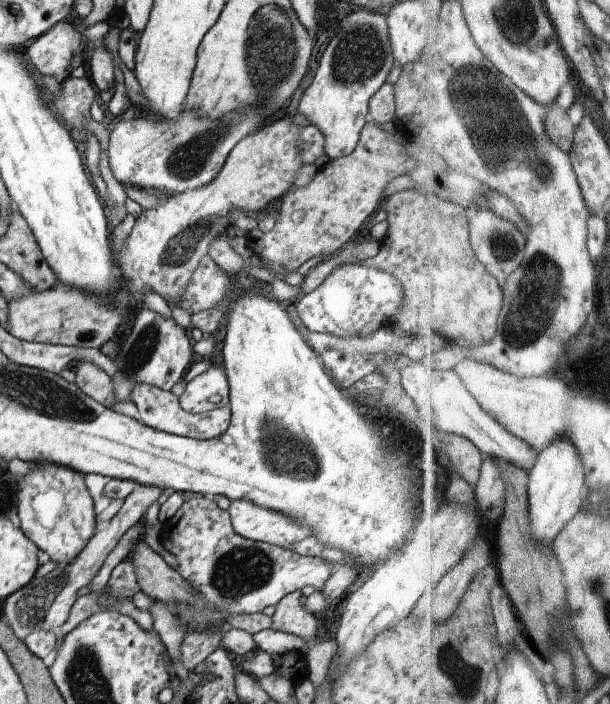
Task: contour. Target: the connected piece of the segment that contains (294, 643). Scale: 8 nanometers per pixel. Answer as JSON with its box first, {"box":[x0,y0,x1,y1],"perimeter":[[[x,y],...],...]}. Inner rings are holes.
{"box":[252,629,310,656],"perimeter":[[[265,629],[257,634],[252,634],[252,638],[254,638],[258,649],[270,655],[298,652],[306,656],[310,644],[300,636],[272,629]]]}

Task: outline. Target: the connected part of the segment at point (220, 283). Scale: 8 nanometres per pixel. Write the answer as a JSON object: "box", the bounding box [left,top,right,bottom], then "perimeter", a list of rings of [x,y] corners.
{"box":[176,255,229,315],"perimeter":[[[209,255],[204,256],[194,270],[188,288],[176,302],[191,315],[214,308],[225,298],[229,284],[228,274]]]}

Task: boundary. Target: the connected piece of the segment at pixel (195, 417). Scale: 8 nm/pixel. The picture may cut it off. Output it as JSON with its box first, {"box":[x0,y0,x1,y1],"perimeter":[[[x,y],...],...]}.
{"box":[130,384,231,440],"perimeter":[[[136,384],[130,392],[130,401],[138,408],[141,423],[158,431],[165,431],[180,437],[201,440],[214,439],[222,436],[230,426],[231,410],[229,405],[200,414],[184,412],[180,408],[178,397],[174,396],[171,391],[164,391],[156,386],[150,386],[150,384]]]}

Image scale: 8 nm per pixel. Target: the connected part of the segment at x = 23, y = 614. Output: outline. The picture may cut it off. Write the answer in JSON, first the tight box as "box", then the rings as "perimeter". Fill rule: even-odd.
{"box":[1,484,163,640],"perimeter":[[[136,484],[132,492],[124,499],[124,504],[118,510],[118,514],[110,520],[108,528],[92,536],[92,540],[78,554],[78,558],[74,558],[72,562],[58,565],[56,570],[52,570],[44,578],[34,578],[25,588],[14,592],[4,601],[1,618],[12,628],[18,639],[24,640],[32,630],[56,630],[68,622],[74,602],[78,600],[78,591],[90,585],[90,580],[94,580],[98,570],[104,566],[108,554],[118,546],[120,538],[126,534],[128,528],[143,520],[144,512],[148,510],[148,506],[157,502],[162,493],[163,490],[156,486]]]}

